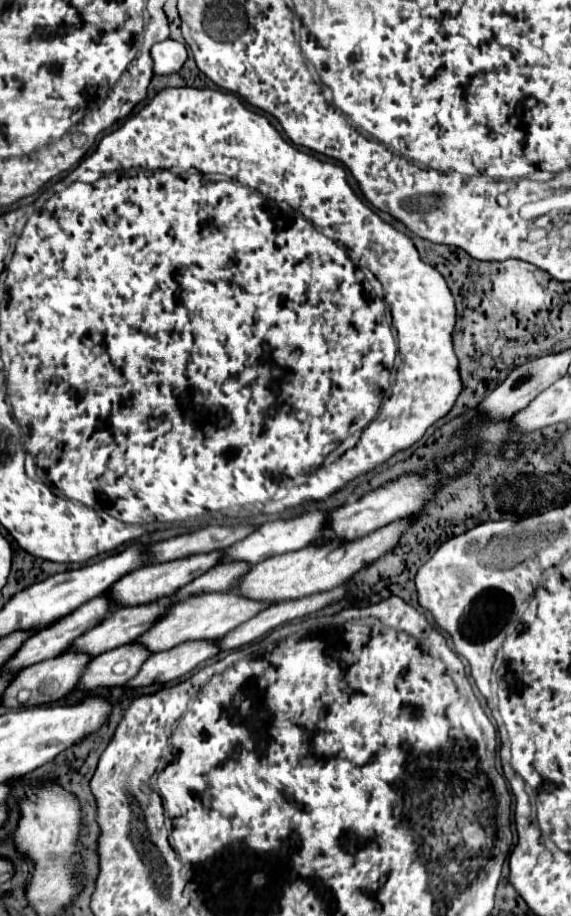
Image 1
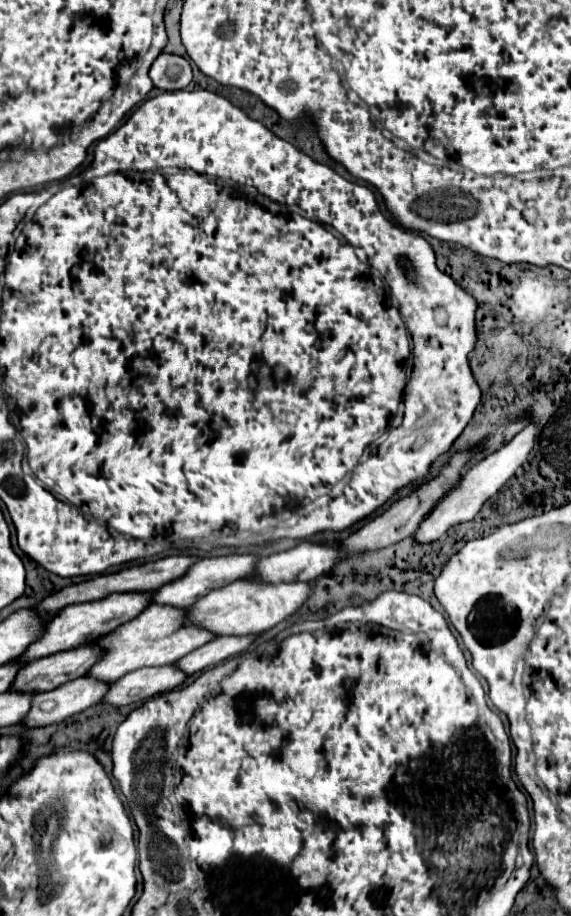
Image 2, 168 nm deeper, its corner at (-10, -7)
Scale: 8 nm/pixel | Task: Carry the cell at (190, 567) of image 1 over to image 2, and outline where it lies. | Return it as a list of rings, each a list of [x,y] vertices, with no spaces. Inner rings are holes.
[[[116,593],[110,595],[102,601],[92,601],[92,603],[78,603],[78,605],[68,605],[62,611],[58,611],[56,617],[52,617],[52,621],[48,621],[48,629],[44,629],[44,637],[38,637],[32,645],[28,645],[28,651],[22,653],[22,657],[16,657],[14,661],[32,661],[32,659],[40,659],[58,651],[68,651],[68,649],[76,649],[116,627],[120,627],[124,621],[130,621],[132,617],[136,617],[142,609],[146,609],[148,605],[148,593]]]

